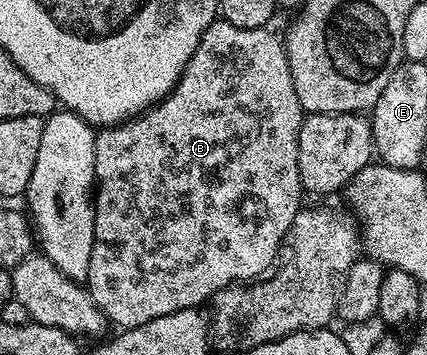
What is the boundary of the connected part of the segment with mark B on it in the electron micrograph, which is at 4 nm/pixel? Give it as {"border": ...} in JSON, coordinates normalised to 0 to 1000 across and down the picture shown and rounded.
{"border":[[[525,51],[499,59],[475,96],[457,152],[438,175],[419,231],[396,268],[340,307],[328,327],[293,338],[286,349],[246,355],[222,389],[222,670],[208,741],[204,808],[222,862],[258,915],[276,913],[290,930],[335,918],[354,896],[382,896],[382,885],[410,885],[410,873],[438,873],[496,848],[506,823],[543,800],[590,794],[618,780],[642,752],[639,730],[660,707],[672,648],[691,625],[691,603],[710,580],[710,532],[700,490],[700,366],[719,318],[705,307],[691,268],[691,231],[681,231],[681,186],[672,186],[672,152],[656,99],[618,79],[562,79],[541,73]]]}

